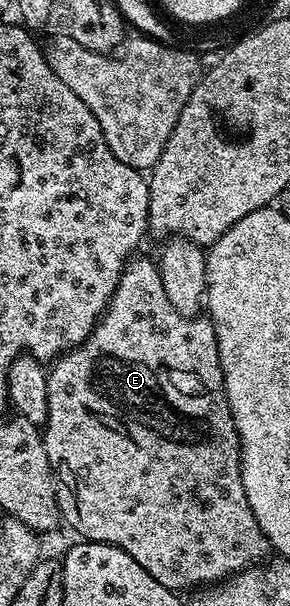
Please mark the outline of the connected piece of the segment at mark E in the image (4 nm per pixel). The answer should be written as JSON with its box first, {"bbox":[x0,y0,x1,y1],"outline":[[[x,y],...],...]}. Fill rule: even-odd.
{"bbox":[42,258,270,590],"outline":[[[133,258],[133,259],[131,259],[131,260],[129,260],[129,261],[128,261],[128,265],[126,265],[126,266],[125,266],[125,268],[124,268],[124,272],[123,272],[123,274],[121,274],[121,275],[120,275],[120,281],[119,281],[119,282],[118,282],[118,286],[117,286],[117,287],[116,287],[116,292],[115,292],[115,294],[113,294],[113,296],[112,296],[112,300],[111,300],[111,302],[109,302],[109,304],[108,304],[108,309],[107,309],[107,310],[105,310],[105,311],[104,311],[104,314],[103,314],[103,316],[101,316],[101,317],[100,317],[100,323],[99,323],[99,324],[97,324],[97,326],[96,326],[96,329],[94,329],[94,331],[93,331],[93,332],[91,332],[91,334],[89,334],[89,335],[88,335],[88,337],[87,337],[87,338],[85,338],[85,340],[83,340],[83,342],[81,342],[81,343],[80,343],[80,344],[79,344],[79,345],[78,345],[78,346],[77,346],[77,348],[72,348],[72,349],[71,349],[71,350],[69,350],[69,351],[68,351],[68,352],[65,352],[65,353],[63,353],[63,354],[61,354],[61,355],[59,355],[59,356],[57,356],[57,357],[56,357],[56,359],[55,359],[55,360],[53,360],[53,361],[51,361],[51,364],[50,364],[50,367],[49,367],[49,368],[48,368],[48,369],[47,369],[47,376],[48,376],[48,390],[49,390],[49,418],[48,418],[48,420],[47,420],[47,421],[46,421],[46,423],[45,423],[45,424],[44,424],[44,426],[43,426],[43,427],[42,427],[42,435],[43,435],[43,437],[44,437],[44,445],[45,445],[45,446],[46,446],[46,458],[50,458],[50,466],[51,466],[51,467],[52,467],[52,472],[53,472],[53,474],[55,474],[55,475],[56,475],[56,497],[57,497],[57,498],[58,498],[58,506],[59,506],[59,507],[60,507],[60,518],[61,518],[61,521],[63,521],[63,523],[64,523],[64,524],[65,524],[65,525],[67,525],[67,524],[69,524],[69,526],[70,526],[70,527],[72,527],[72,528],[73,528],[73,530],[74,530],[74,531],[76,531],[76,532],[77,532],[77,534],[78,534],[78,535],[80,535],[80,536],[77,536],[77,537],[80,537],[80,538],[83,538],[83,539],[84,539],[84,540],[85,540],[85,541],[88,541],[88,542],[91,542],[91,543],[94,543],[94,544],[113,544],[113,545],[114,545],[114,546],[118,546],[118,547],[119,547],[119,548],[121,548],[121,549],[122,549],[122,550],[126,550],[126,554],[130,554],[130,558],[134,558],[134,562],[138,562],[138,566],[142,566],[142,570],[146,570],[146,574],[150,574],[150,578],[154,578],[154,579],[155,579],[155,580],[157,580],[157,581],[158,581],[158,582],[162,582],[162,586],[166,586],[166,587],[167,587],[167,588],[170,588],[170,589],[173,589],[173,590],[181,590],[181,589],[180,589],[180,588],[192,588],[192,589],[191,589],[191,590],[196,590],[196,589],[199,589],[199,588],[200,588],[200,587],[201,587],[201,586],[211,586],[211,585],[214,585],[214,584],[218,584],[218,583],[220,583],[220,581],[222,581],[222,580],[227,580],[227,579],[228,579],[228,577],[229,577],[229,576],[234,576],[234,575],[236,575],[236,573],[237,573],[237,572],[243,572],[243,571],[244,571],[244,569],[246,569],[246,568],[251,568],[251,567],[253,567],[253,566],[256,566],[256,565],[259,565],[259,564],[260,564],[260,563],[261,563],[261,561],[263,561],[263,560],[264,560],[264,559],[265,559],[265,557],[267,557],[267,556],[268,556],[268,555],[269,555],[269,552],[270,552],[270,545],[269,545],[269,542],[268,542],[268,539],[267,539],[267,538],[266,538],[266,537],[265,537],[265,536],[264,536],[264,535],[263,535],[263,534],[262,534],[262,530],[261,530],[261,529],[260,529],[260,527],[259,527],[259,526],[258,526],[258,518],[254,518],[254,510],[250,510],[250,502],[246,502],[246,486],[244,486],[244,485],[243,485],[243,484],[242,484],[242,462],[241,462],[241,461],[240,461],[240,435],[239,435],[239,434],[238,434],[238,430],[237,430],[237,429],[236,429],[236,427],[235,427],[235,426],[234,426],[234,418],[233,418],[233,417],[232,417],[232,415],[231,415],[231,414],[230,414],[230,406],[229,406],[229,405],[228,405],[228,399],[227,399],[227,398],[226,398],[226,390],[225,390],[225,389],[224,389],[224,375],[223,375],[223,374],[222,374],[222,362],[221,362],[221,361],[220,361],[220,359],[219,359],[219,358],[218,358],[218,338],[217,338],[217,337],[216,337],[216,335],[215,335],[215,334],[214,334],[214,326],[213,326],[213,325],[212,325],[212,322],[211,322],[211,319],[208,319],[208,318],[205,318],[205,317],[204,317],[204,320],[203,320],[203,318],[202,318],[202,317],[203,317],[203,315],[200,315],[200,314],[197,314],[197,315],[195,315],[195,316],[183,316],[183,315],[182,315],[182,314],[181,314],[181,313],[180,313],[180,312],[179,312],[179,311],[178,311],[178,310],[176,310],[176,309],[175,309],[175,308],[174,308],[174,306],[172,306],[172,305],[171,305],[171,304],[170,304],[170,298],[166,298],[166,290],[165,290],[165,289],[164,289],[164,287],[163,287],[163,286],[162,286],[162,278],[161,278],[161,277],[160,277],[160,270],[159,270],[159,267],[158,267],[158,264],[157,264],[157,261],[156,261],[156,260],[155,260],[155,259],[152,259],[152,260],[139,260],[139,258]],[[167,480],[168,480],[168,516],[148,516],[148,512],[152,512],[152,511],[154,511],[154,510],[155,510],[155,508],[156,508],[156,503],[158,503],[158,502],[159,502],[159,500],[160,500],[160,491],[162,491],[162,490],[163,490],[163,488],[164,488],[164,483],[166,483],[166,482],[167,482]]]}

